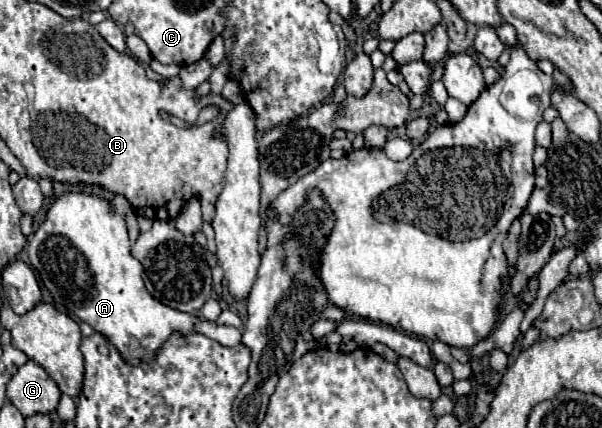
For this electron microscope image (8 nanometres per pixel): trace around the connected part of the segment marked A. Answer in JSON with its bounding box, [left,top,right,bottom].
[27,193,243,365]

